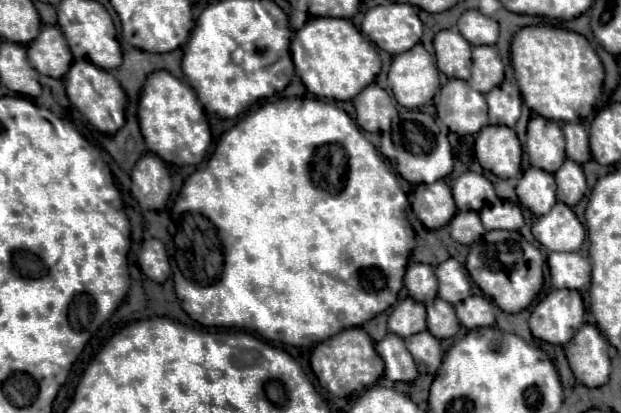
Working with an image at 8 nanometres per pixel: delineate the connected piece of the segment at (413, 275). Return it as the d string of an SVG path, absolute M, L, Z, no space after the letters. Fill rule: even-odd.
M412 262L406 270L404 286L408 288L410 296L416 298L418 302L422 304L430 302L432 298L436 298L436 292L438 292L438 280L436 280L434 268L428 264Z

